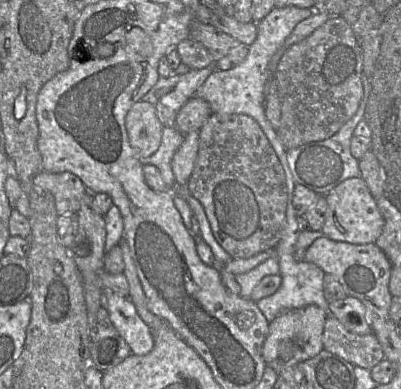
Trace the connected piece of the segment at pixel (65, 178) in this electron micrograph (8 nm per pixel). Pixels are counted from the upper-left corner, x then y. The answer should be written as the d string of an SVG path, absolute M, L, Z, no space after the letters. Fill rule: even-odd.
M43 170L33 177L32 183L53 195L58 216L77 213L88 191L82 180L70 172L51 173Z

